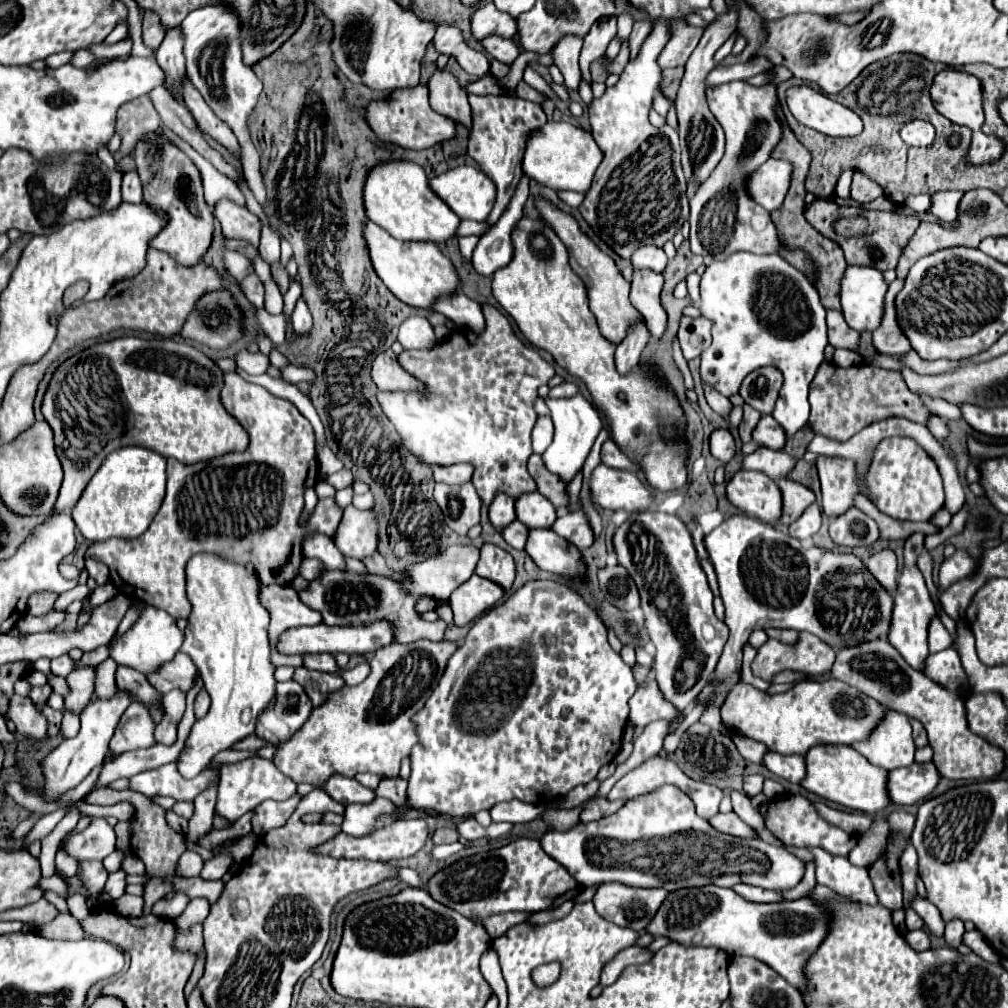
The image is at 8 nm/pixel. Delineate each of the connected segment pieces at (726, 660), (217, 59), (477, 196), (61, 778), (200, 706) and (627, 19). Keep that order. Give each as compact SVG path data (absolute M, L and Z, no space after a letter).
M744 513L728 517L724 523L720 523L712 533L706 535L704 545L708 549L710 561L716 569L718 585L720 585L720 597L726 607L726 619L724 623L730 629L730 639L724 647L724 653L716 665L714 677L710 679L710 685L714 687L710 699L706 703L694 703L694 709L686 715L684 723L692 725L696 723L702 713L712 705L716 695L730 691L740 681L740 665L742 665L742 645L748 641L750 633L754 629L796 629L806 631L822 639L832 649L844 649L844 647L856 647L860 643L870 643L884 639L890 633L890 621L892 621L892 609L894 609L894 597L888 589L884 589L874 575L870 575L866 563L854 555L854 553L834 553L820 547L802 547L802 543L788 535L786 527L776 527L762 523L754 517L748 517Z
M200 7L194 9L184 21L182 31L186 37L184 43L184 57L186 57L186 73L194 87L202 93L206 103L212 107L212 111L226 121L232 131L236 133L240 147L242 147L242 159L244 159L244 177L250 185L250 189L263 206L266 192L260 171L260 155L254 149L248 133L248 117L252 115L252 109L256 107L256 99L262 91L262 81L254 75L254 71L242 61L242 21L234 7Z
M454 167L430 181L430 187L460 217L486 221L496 199L494 181L476 167Z
M118 691L118 695L112 699L112 701L94 701L90 703L82 713L80 713L80 721L82 721L82 727L78 731L76 737L72 739L66 739L60 743L60 747L56 747L44 761L42 761L42 767L44 767L45 776L45 790L43 794L43 800L47 803L54 801L58 795L62 795L64 791L76 787L94 767L102 765L102 759L108 751L108 741L112 739L114 735L114 729L120 721L120 715L124 713L124 709L132 703L132 695L126 695L124 691Z
M202 689L200 693L198 693L198 697L196 697L196 703L194 703L194 711L196 711L196 719L200 719L200 717L204 717L206 713L208 713L208 709L210 709L210 695Z
M629 3L627 10L617 17L617 37L622 41L622 43L630 36L634 20L629 12L632 4Z

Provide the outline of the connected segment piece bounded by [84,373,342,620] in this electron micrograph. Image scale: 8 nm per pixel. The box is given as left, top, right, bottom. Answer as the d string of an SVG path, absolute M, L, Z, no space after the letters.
M224 373L222 403L248 429L250 447L244 453L228 453L194 465L168 459L166 497L150 527L132 541L108 539L92 543L84 555L84 559L96 559L108 565L110 581L125 596L164 609L176 620L188 619L192 613L192 605L186 595L186 561L190 561L192 555L212 553L238 565L252 565L262 585L290 585L300 575L304 539L312 533L322 533L334 539L342 519L342 509L334 497L324 497L318 499L306 523L300 523L300 515L304 511L304 489L318 481L318 461L314 429L294 403L274 397L260 385L244 381L238 373Z

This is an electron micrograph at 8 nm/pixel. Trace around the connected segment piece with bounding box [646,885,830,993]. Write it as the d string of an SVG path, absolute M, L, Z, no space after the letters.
M706 885L670 893L646 929L656 937L664 935L680 945L718 947L728 953L756 957L778 971L790 985L808 993L810 981L804 969L826 939L828 923L830 911L808 897L780 903L750 903L732 889Z

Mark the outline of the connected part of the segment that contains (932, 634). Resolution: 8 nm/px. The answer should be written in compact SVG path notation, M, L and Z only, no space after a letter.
M934 615L932 619L934 621L930 621L930 627L928 627L928 651L936 653L936 651L942 651L942 649L948 649L952 645L952 639L950 639L946 627L942 625L940 617Z

